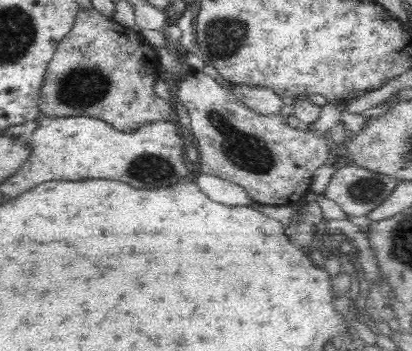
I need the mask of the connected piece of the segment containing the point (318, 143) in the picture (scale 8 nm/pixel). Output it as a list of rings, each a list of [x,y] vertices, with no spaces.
[[[195,69],[188,70],[184,77],[181,80],[178,80],[176,83],[172,83],[172,93],[175,101],[186,107],[188,111],[188,115],[191,119],[190,121],[190,131],[192,131],[194,140],[198,145],[199,157],[200,157],[200,171],[205,174],[216,175],[222,177],[222,179],[226,179],[228,181],[232,181],[232,183],[236,183],[241,187],[244,187],[246,193],[250,197],[250,200],[253,202],[257,202],[258,204],[263,205],[294,205],[294,203],[298,203],[300,199],[303,199],[307,193],[310,191],[310,184],[312,183],[312,175],[314,175],[314,171],[318,169],[320,166],[324,166],[325,161],[333,154],[334,149],[331,144],[330,139],[328,138],[328,133],[330,129],[333,129],[338,122],[342,119],[342,109],[340,109],[339,105],[327,103],[321,107],[320,117],[315,121],[314,126],[310,126],[310,131],[293,129],[288,125],[286,119],[284,117],[284,113],[278,113],[278,115],[262,115],[253,109],[250,109],[243,101],[240,101],[232,91],[229,91],[227,88],[224,88],[220,84],[216,82],[210,75],[207,75],[204,72],[199,72]]]

